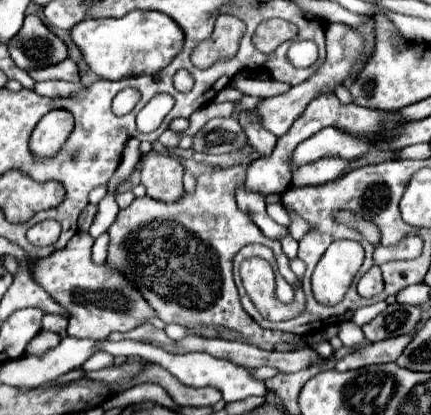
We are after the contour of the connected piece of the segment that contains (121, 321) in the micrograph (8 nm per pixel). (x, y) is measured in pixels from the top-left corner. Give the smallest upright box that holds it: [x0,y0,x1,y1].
[30,233,154,339]

